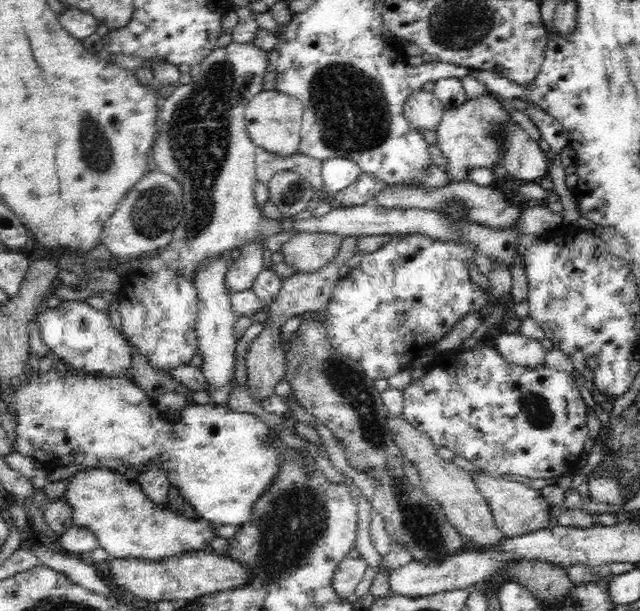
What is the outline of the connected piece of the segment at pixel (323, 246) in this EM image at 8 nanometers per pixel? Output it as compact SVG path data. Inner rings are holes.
M299 233L283 243L279 252L294 271L307 274L329 265L342 242L343 238L334 234Z

